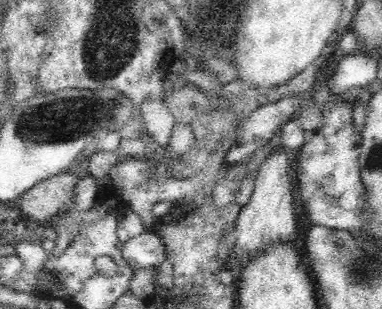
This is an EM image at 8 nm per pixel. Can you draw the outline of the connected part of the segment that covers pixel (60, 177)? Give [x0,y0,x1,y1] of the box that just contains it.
[16,173,78,223]

